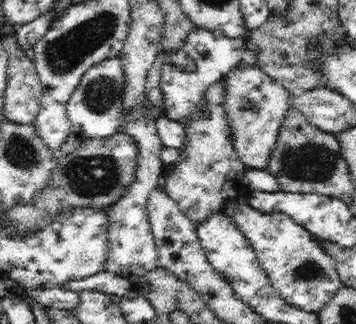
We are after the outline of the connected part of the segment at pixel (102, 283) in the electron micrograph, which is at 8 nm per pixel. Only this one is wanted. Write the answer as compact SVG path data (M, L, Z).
M103 271L87 276L87 278L67 282L65 289L77 294L84 291L99 291L113 295L115 298L121 298L133 290L133 283L115 273Z

